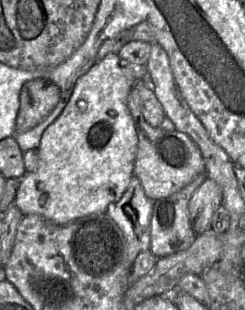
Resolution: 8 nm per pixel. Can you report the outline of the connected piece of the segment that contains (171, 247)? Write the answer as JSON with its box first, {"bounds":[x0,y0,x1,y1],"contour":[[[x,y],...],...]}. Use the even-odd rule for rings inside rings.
{"bounds":[150,171,207,259],"contour":[[[206,171],[179,191],[154,202],[150,220],[150,250],[157,259],[188,249],[196,234],[189,219],[189,201],[207,178]]]}

